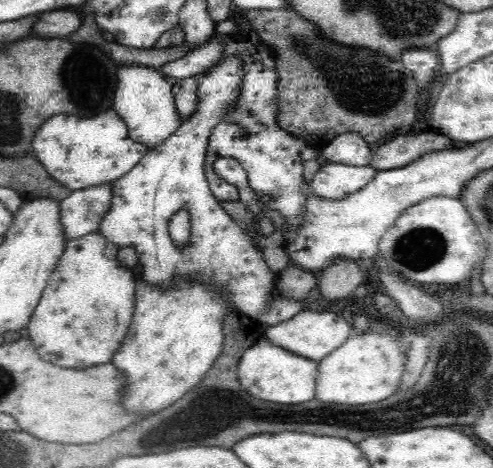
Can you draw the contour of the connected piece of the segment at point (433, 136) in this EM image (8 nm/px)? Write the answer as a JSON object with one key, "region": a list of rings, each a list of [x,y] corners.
{"region":[[[431,129],[427,133],[419,133],[413,139],[393,139],[391,143],[383,145],[373,153],[371,165],[377,171],[389,171],[389,169],[403,169],[417,159],[433,153],[433,151],[445,151],[453,147],[447,135],[441,135],[437,129]]]}

